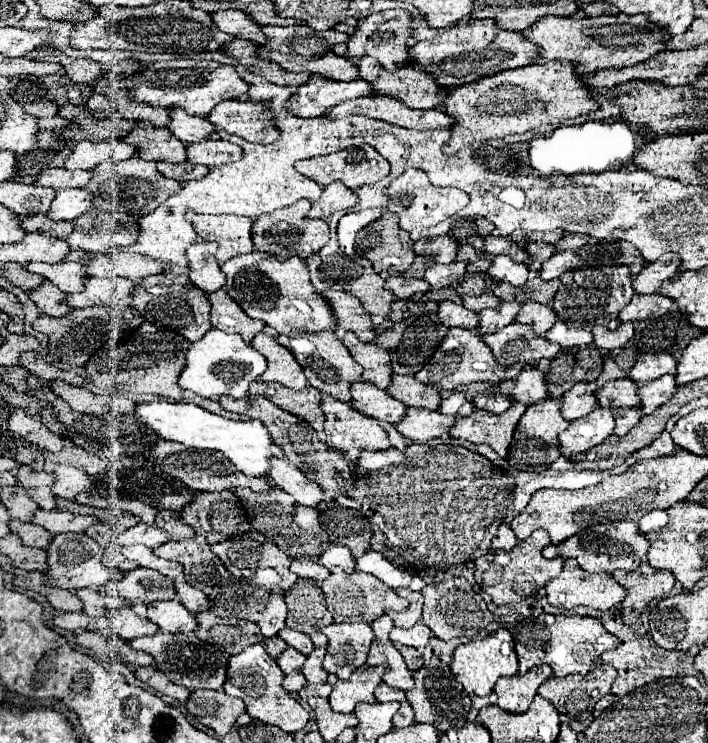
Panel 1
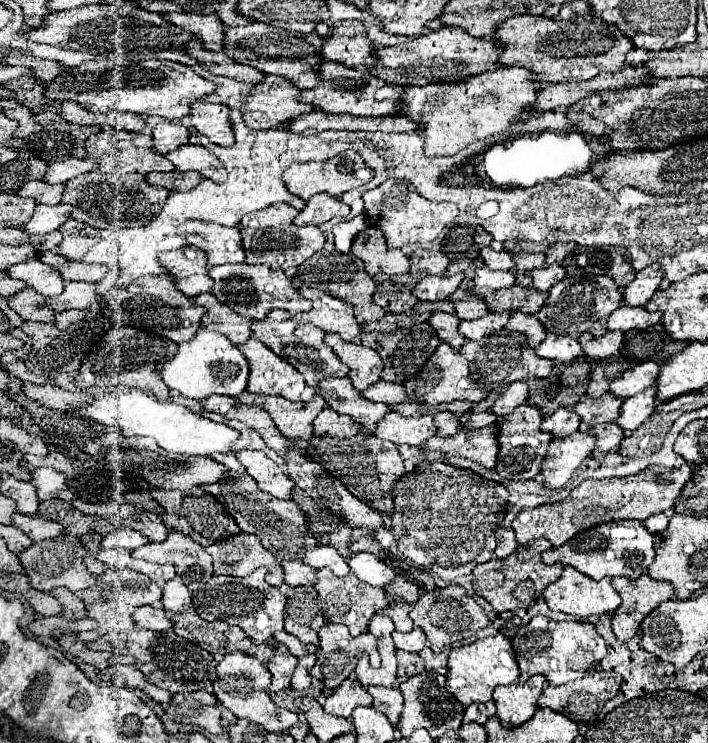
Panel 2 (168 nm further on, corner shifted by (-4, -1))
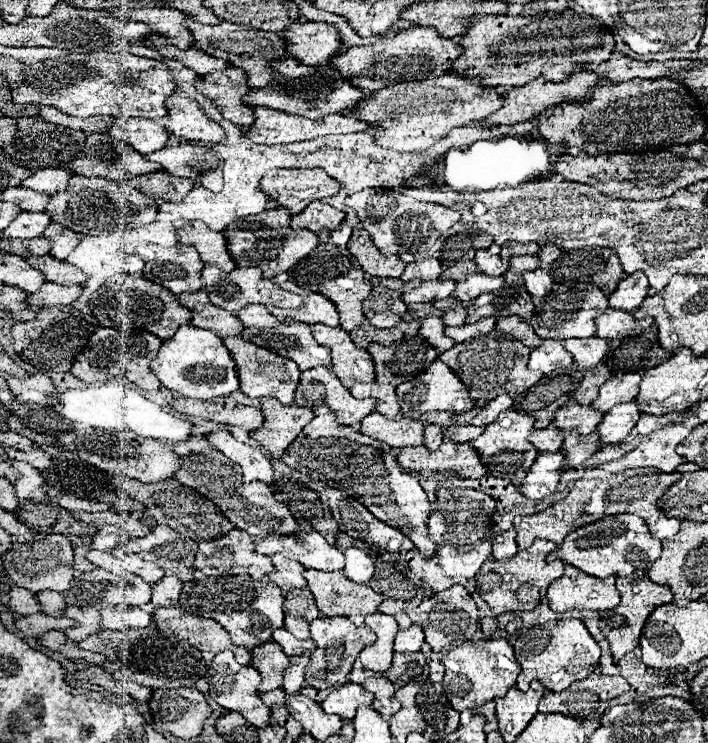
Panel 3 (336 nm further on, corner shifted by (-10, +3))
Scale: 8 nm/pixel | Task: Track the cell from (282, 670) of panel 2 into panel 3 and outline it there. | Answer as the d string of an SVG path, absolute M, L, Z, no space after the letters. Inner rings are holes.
M268 641L268 643L252 649L250 653L252 653L250 665L262 677L258 691L266 693L266 691L272 691L272 689L280 689L284 667L288 667L288 657L284 655L284 651L280 651L280 647L276 643Z

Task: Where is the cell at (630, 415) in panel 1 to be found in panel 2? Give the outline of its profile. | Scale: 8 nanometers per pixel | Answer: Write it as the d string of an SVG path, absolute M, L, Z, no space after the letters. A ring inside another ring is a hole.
M598 423L598 425L592 427L592 431L598 435L594 457L606 455L614 447L618 447L620 441L624 439L624 431L622 431L622 427L618 423Z

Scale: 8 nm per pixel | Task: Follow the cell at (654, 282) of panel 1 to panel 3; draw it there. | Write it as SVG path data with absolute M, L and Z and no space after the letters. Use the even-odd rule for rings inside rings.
M642 271L626 275L618 283L616 291L608 295L610 309L620 309L620 311L632 313L646 299L646 291L648 291L648 279L646 279L646 275Z

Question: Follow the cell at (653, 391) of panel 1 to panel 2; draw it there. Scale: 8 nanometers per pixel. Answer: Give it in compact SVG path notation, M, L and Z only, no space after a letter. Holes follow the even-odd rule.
M650 387L648 391L642 391L630 399L624 401L622 405L622 417L616 421L626 433L634 431L640 427L656 409L658 399L656 399L656 387Z

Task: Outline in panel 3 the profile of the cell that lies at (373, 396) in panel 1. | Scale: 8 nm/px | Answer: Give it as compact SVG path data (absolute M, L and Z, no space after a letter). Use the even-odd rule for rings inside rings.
M328 367L302 371L294 397L296 405L308 407L312 411L318 407L328 407L330 411L334 411L336 421L340 425L350 427L356 427L360 419L364 419L366 415L370 415L370 411L374 411L372 399L352 397Z

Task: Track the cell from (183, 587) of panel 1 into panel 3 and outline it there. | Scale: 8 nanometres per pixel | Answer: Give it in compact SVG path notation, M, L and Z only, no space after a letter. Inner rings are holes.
M162 577L152 585L152 607L168 607L178 605L178 597L182 591L182 581L176 577Z

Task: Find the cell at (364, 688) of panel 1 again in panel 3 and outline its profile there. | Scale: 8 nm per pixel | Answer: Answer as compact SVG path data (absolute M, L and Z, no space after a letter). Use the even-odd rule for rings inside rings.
M356 683L342 685L320 703L326 713L338 715L342 719L352 719L360 705L372 705L372 693L368 693L362 685Z

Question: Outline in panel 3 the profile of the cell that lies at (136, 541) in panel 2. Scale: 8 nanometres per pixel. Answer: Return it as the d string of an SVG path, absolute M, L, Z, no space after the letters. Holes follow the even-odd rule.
M104 525L102 529L98 529L98 533L92 537L92 549L98 551L110 551L118 545L120 541L120 529L116 525Z

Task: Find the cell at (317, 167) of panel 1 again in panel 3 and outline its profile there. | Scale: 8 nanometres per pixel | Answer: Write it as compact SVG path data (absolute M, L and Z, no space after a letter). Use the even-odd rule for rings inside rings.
M272 169L260 179L260 189L272 199L274 207L284 207L290 215L296 215L306 209L316 199L328 199L338 193L340 185L334 183L330 175L320 169Z

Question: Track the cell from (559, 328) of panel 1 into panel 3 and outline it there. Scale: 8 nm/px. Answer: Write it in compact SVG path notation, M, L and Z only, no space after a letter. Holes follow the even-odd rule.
M548 339L540 347L532 349L528 359L528 369L538 369L550 377L556 369L566 369L574 363L572 355L562 347L562 341Z

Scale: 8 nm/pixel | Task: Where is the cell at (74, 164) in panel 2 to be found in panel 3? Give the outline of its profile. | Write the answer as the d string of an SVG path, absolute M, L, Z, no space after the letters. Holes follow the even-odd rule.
M48 167L48 169L38 169L34 175L26 177L20 187L28 187L32 191L38 191L38 193L56 193L60 189L64 189L68 185L68 179L72 175L68 175L68 171L64 169L54 169L54 167Z

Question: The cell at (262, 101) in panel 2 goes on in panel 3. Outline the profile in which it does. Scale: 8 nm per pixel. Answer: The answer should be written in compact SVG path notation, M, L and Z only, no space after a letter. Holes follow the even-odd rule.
M236 67L198 75L194 87L208 97L230 123L240 127L248 127L248 123L252 123L252 107L244 107L244 103L240 103L240 95L244 95L248 87L244 87L244 75L240 75Z

